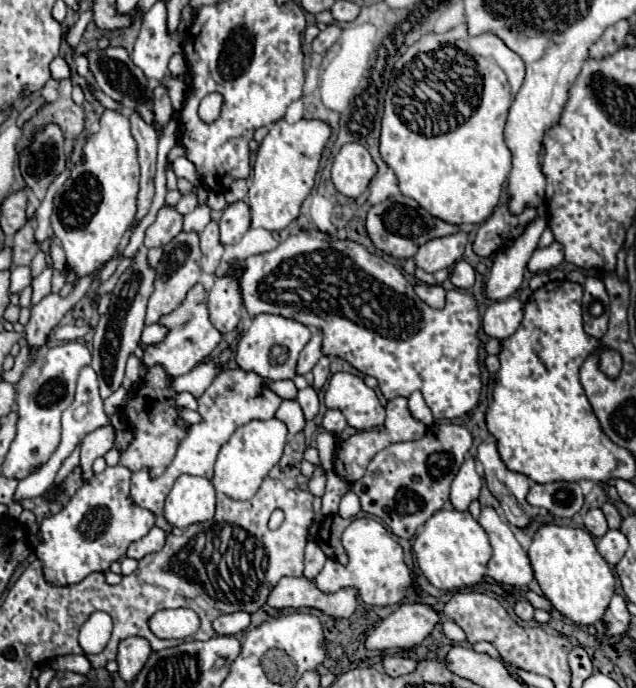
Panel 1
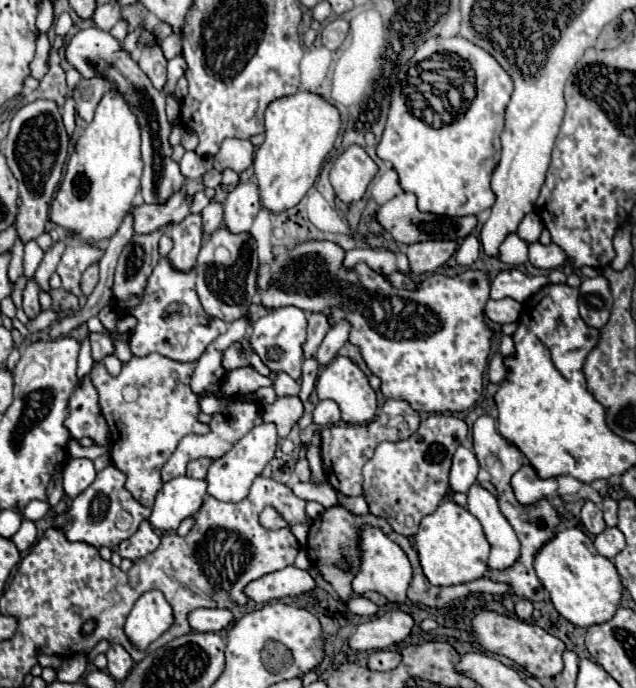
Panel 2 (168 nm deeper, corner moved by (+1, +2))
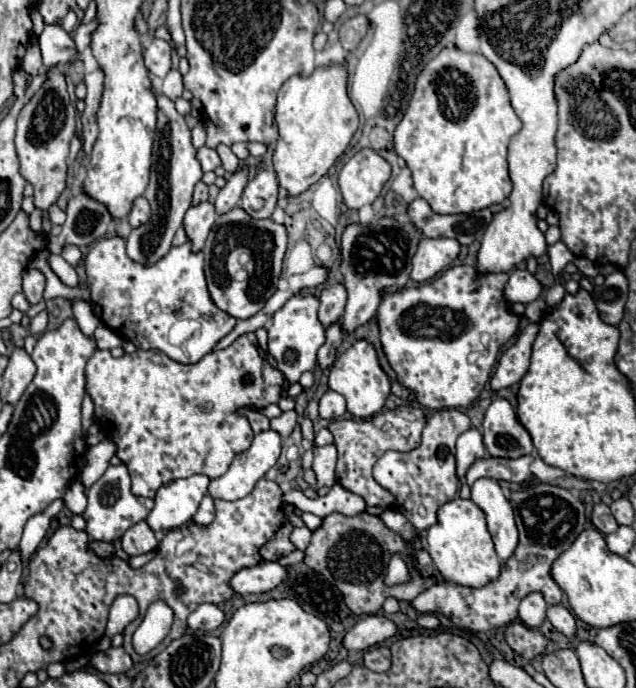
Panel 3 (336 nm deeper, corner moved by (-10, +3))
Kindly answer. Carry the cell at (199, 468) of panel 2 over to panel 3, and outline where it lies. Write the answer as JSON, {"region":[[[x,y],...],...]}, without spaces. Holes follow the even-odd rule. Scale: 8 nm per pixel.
{"region":[[[255,333],[241,335],[233,345],[223,351],[207,353],[199,363],[183,365],[169,359],[161,351],[127,353],[115,359],[109,351],[97,349],[87,361],[85,369],[87,393],[95,403],[95,423],[109,429],[109,437],[117,445],[117,457],[127,465],[131,475],[131,491],[139,497],[153,499],[157,489],[179,477],[193,473],[207,475],[209,479],[221,477],[231,465],[233,457],[251,445],[251,427],[245,417],[237,415],[239,407],[265,407],[277,403],[283,387],[283,373],[273,369],[263,351],[259,351]],[[159,361],[159,363],[155,363]],[[207,403],[207,411],[201,407]]]}

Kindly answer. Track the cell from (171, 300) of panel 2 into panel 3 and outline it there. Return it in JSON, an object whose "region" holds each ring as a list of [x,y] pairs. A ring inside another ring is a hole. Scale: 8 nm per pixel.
{"region":[[[183,227],[175,233],[173,245],[179,247],[171,247],[155,267],[143,267],[127,257],[121,237],[101,239],[83,261],[91,287],[91,307],[109,329],[135,347],[161,351],[179,363],[197,363],[215,349],[219,339],[231,333],[237,321],[211,303],[203,275],[203,253],[191,251]]]}

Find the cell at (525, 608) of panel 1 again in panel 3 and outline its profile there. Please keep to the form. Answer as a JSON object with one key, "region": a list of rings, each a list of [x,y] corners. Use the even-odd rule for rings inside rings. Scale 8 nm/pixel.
{"region":[[[529,593],[519,607],[519,619],[527,625],[527,627],[539,627],[545,621],[545,611],[547,611],[547,603],[543,599],[543,595],[539,593]]]}

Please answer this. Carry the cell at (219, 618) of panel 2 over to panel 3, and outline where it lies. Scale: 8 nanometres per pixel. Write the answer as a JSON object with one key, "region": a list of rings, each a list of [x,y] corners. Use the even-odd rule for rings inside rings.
{"region":[[[211,603],[199,605],[187,619],[193,631],[215,631],[223,625],[223,621],[225,621],[225,613],[217,605],[211,605]]]}

